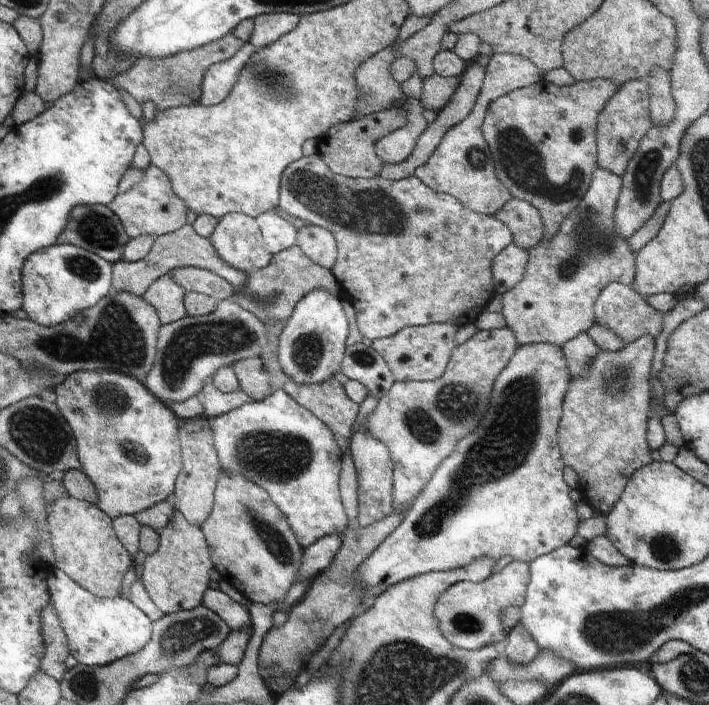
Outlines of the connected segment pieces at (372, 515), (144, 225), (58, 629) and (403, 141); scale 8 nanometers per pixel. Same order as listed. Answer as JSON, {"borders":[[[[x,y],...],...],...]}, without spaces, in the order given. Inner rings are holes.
{"borders":[[[[363,425],[354,432],[349,443],[351,457],[355,464],[358,475],[358,522],[360,527],[364,528],[377,523],[387,516],[390,516],[394,510],[393,505],[393,460],[391,459],[390,449],[377,438],[374,438]]],[[[148,165],[142,178],[123,193],[118,193],[107,206],[120,219],[130,239],[142,235],[159,237],[186,225],[187,204],[174,192],[169,176],[157,166]]],[[[49,602],[42,611],[41,621],[45,640],[45,655],[41,660],[41,671],[60,683],[68,670],[65,660],[69,655],[69,646],[52,602]]],[[[413,107],[407,114],[406,125],[375,142],[376,156],[384,164],[397,165],[404,162],[412,154],[418,137],[426,127],[427,122],[422,115],[422,109]]]]}

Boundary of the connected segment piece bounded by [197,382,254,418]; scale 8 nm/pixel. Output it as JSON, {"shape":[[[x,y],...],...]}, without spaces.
{"shape":[[[207,382],[197,396],[205,407],[204,417],[217,417],[233,411],[246,403],[254,402],[241,388],[233,393],[220,392],[212,382]]]}

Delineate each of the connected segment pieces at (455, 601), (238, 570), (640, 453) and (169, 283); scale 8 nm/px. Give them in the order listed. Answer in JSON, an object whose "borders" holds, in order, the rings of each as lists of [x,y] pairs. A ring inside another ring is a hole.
{"borders":[[[[514,560],[501,571],[492,573],[486,580],[478,583],[462,581],[453,584],[438,597],[434,607],[434,616],[439,629],[454,646],[471,651],[506,642],[507,630],[505,624],[500,621],[500,616],[505,608],[509,606],[520,608],[524,604],[529,582],[529,563]]],[[[219,475],[213,509],[201,524],[211,561],[223,580],[252,603],[283,600],[299,576],[304,548],[296,540],[282,511],[257,484],[238,475]]],[[[643,336],[633,343],[623,346],[619,351],[599,351],[596,358],[592,361],[591,367],[589,368],[589,375],[583,379],[576,379],[571,376],[569,380],[567,393],[564,395],[563,402],[563,415],[559,422],[559,427],[557,430],[559,449],[561,450],[561,455],[563,461],[566,465],[570,466],[579,478],[578,490],[582,494],[582,500],[586,502],[594,512],[598,513],[598,516],[592,517],[591,519],[586,519],[579,521],[577,533],[584,538],[584,540],[592,540],[593,538],[598,538],[605,536],[606,525],[605,516],[611,511],[611,508],[618,502],[622,491],[626,488],[629,483],[630,477],[643,466],[650,464],[653,460],[651,455],[652,449],[648,444],[646,438],[647,431],[647,419],[649,418],[649,411],[651,410],[651,386],[649,381],[649,375],[651,374],[651,364],[653,361],[653,354],[655,351],[655,340],[651,336]]],[[[168,275],[156,279],[143,294],[147,303],[154,305],[162,325],[179,321],[188,316],[184,297],[187,292]]]]}

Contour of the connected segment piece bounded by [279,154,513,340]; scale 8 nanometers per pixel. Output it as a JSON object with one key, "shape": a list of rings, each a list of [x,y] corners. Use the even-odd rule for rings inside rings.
{"shape":[[[318,154],[302,157],[286,167],[281,176],[279,207],[297,219],[305,220],[310,225],[324,227],[332,232],[337,242],[337,259],[330,272],[339,282],[344,296],[347,296],[348,301],[355,308],[358,330],[370,340],[392,336],[404,327],[419,327],[430,323],[452,323],[457,327],[472,324],[476,317],[486,309],[486,305],[495,293],[491,271],[494,257],[513,242],[511,230],[495,215],[475,213],[459,203],[452,195],[432,190],[416,176],[399,181],[389,181],[380,176],[373,179],[346,178],[335,175]]]}

